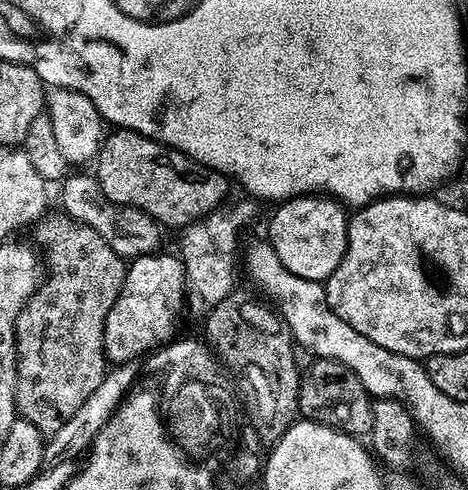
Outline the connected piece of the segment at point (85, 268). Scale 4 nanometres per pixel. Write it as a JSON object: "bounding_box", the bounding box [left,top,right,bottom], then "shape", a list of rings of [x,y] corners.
{"bounding_box":[16,210,126,434],"shape":[[[62,210],[45,211],[38,220],[35,221],[36,228],[36,244],[35,247],[42,253],[42,264],[48,267],[48,277],[39,281],[38,287],[32,293],[24,304],[24,308],[16,318],[16,411],[19,419],[26,422],[34,422],[34,426],[38,426],[38,430],[45,434],[51,434],[62,430],[62,426],[66,426],[66,422],[70,422],[70,418],[74,418],[74,413],[82,406],[82,402],[86,402],[86,398],[90,398],[90,394],[94,394],[94,390],[98,390],[98,386],[102,386],[102,378],[106,371],[106,357],[104,354],[104,327],[106,326],[106,318],[110,314],[110,310],[114,306],[114,302],[118,298],[118,294],[122,290],[122,282],[126,271],[126,261],[124,257],[114,254],[114,250],[110,250],[110,246],[102,238],[102,234],[98,234],[95,230],[90,230],[90,226],[86,226],[82,222],[78,222],[74,218],[70,218]]]}

